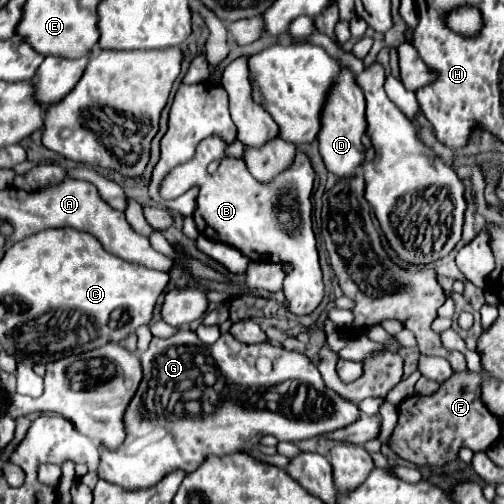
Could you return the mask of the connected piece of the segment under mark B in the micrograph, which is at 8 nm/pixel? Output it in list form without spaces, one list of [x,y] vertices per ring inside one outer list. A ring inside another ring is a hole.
[[[208,136],[198,144],[196,156],[192,162],[174,168],[178,174],[168,174],[164,182],[176,180],[192,180],[192,184],[200,186],[196,214],[204,220],[202,234],[214,236],[216,240],[238,248],[244,256],[252,260],[252,252],[260,254],[262,262],[284,262],[292,264],[296,278],[294,278],[294,294],[290,300],[294,314],[310,314],[318,308],[324,298],[324,280],[318,262],[318,248],[316,236],[312,230],[312,184],[314,184],[314,170],[310,158],[304,152],[296,152],[294,162],[280,172],[270,182],[258,182],[246,168],[242,158],[228,158],[226,156],[228,144],[220,136]],[[216,162],[216,170],[210,172],[210,164]],[[284,198],[294,200],[294,214],[292,224],[282,224],[278,218],[276,204]]]

